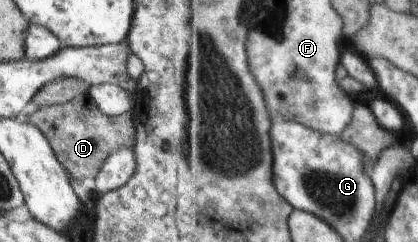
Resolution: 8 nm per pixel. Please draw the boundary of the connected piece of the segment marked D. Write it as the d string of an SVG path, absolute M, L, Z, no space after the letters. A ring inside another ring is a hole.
M86 93L73 97L62 105L40 107L26 117L26 122L34 125L44 135L58 163L77 180L93 177L106 157L120 145L133 145L136 135L134 121L135 116L131 111L116 116L104 115Z

